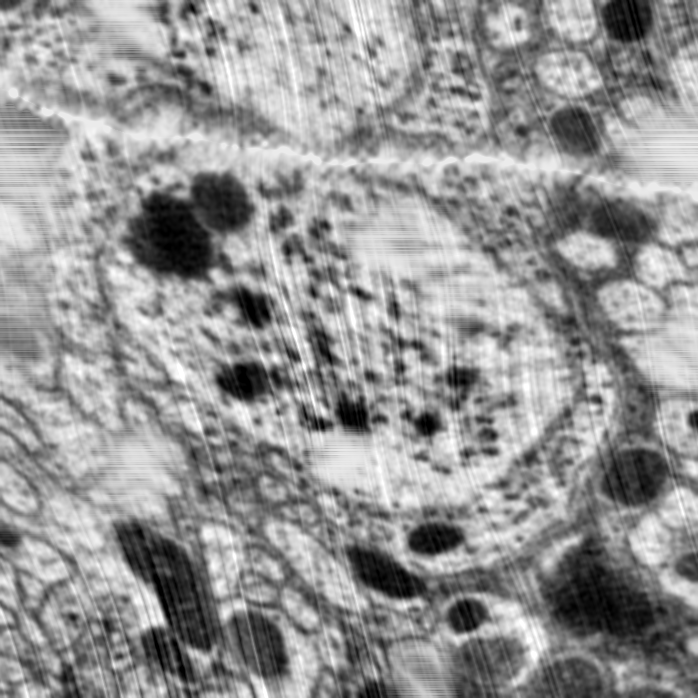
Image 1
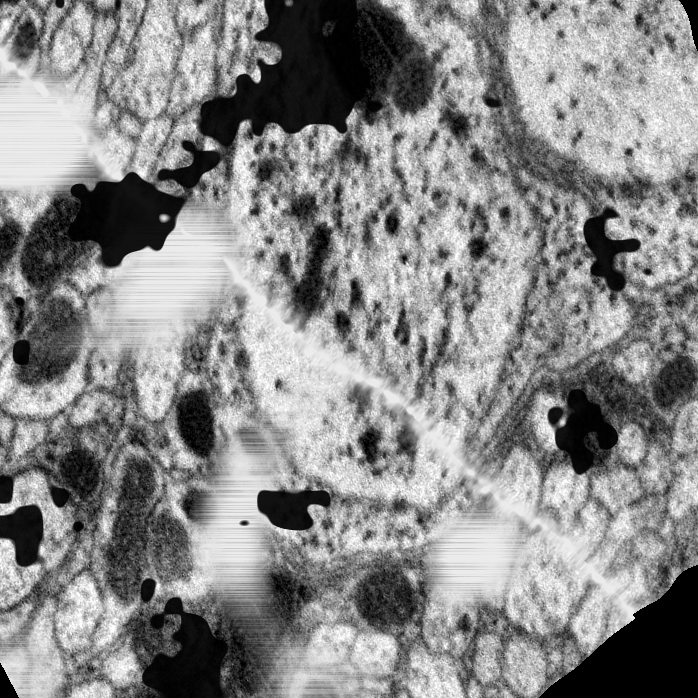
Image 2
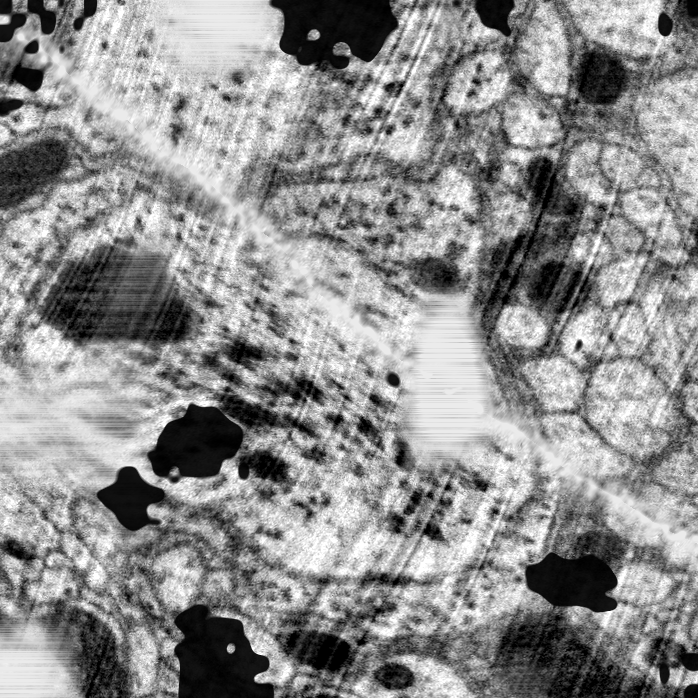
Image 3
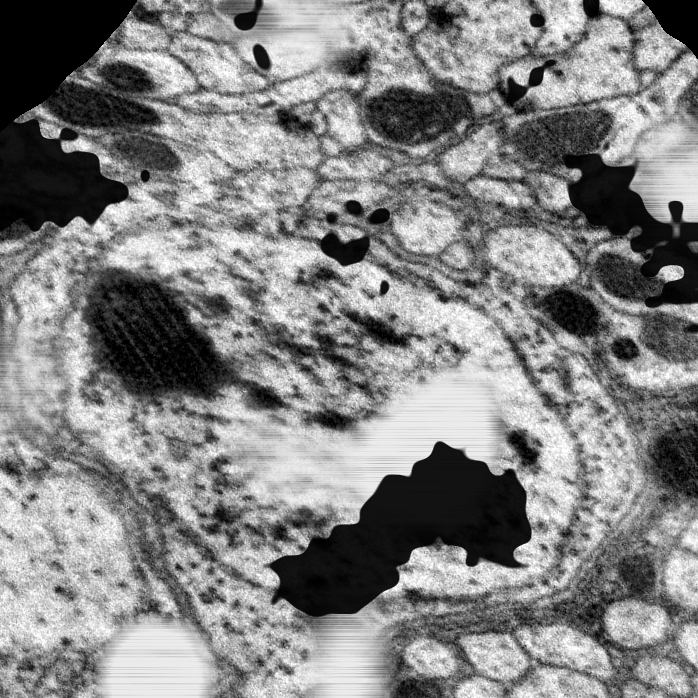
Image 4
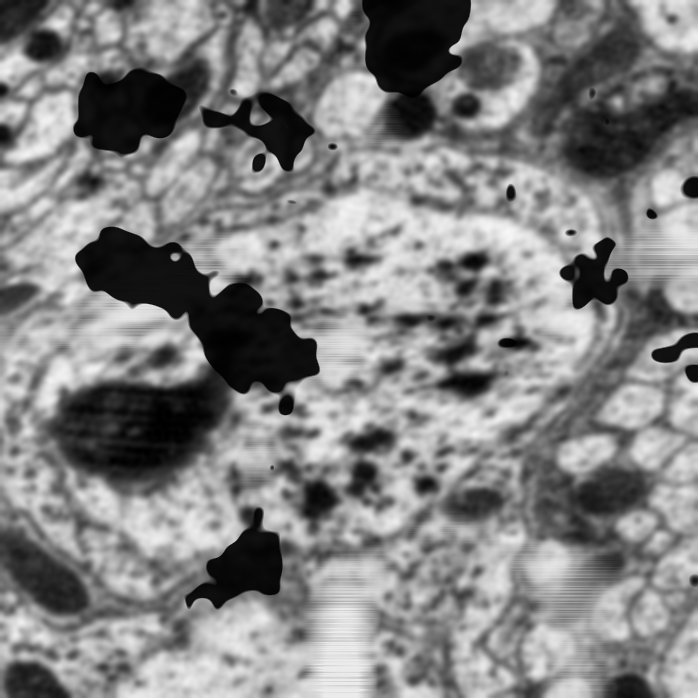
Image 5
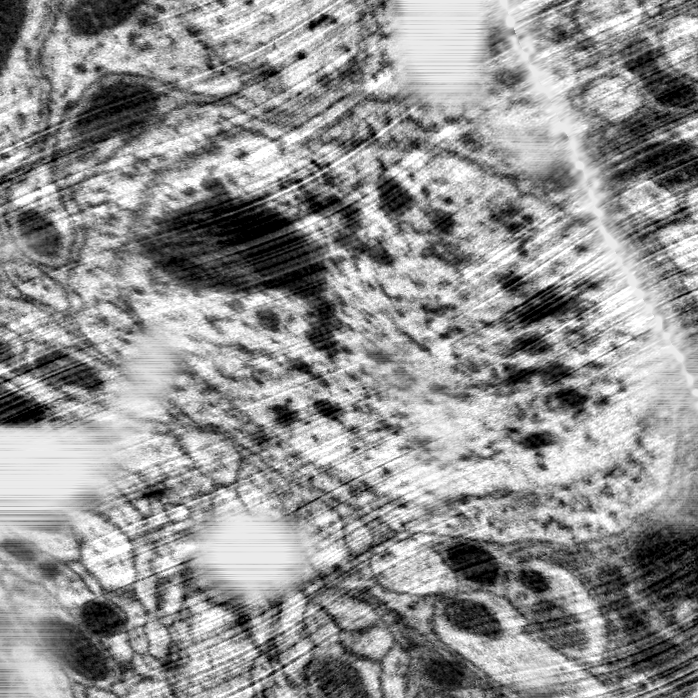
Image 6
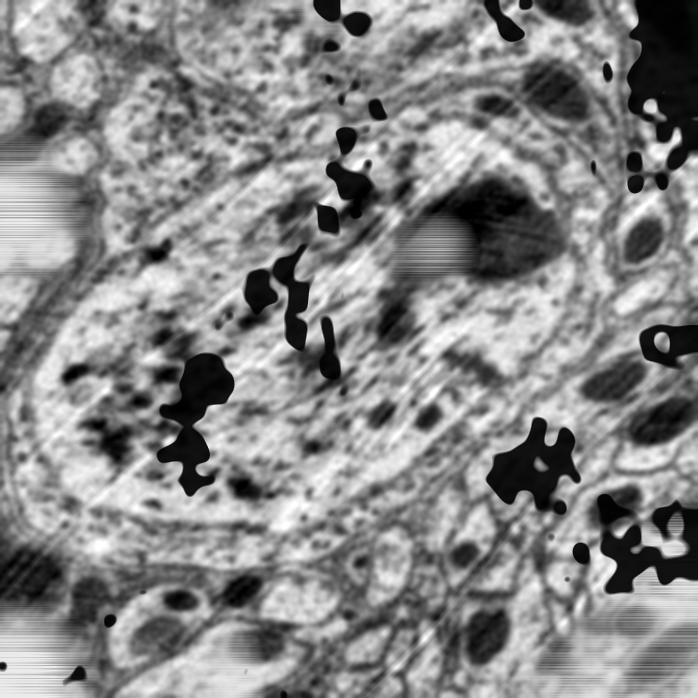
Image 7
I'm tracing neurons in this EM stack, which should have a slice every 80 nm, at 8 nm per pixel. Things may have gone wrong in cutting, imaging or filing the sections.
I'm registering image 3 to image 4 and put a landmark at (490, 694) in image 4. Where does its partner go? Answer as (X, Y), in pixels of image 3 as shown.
(589, 353)

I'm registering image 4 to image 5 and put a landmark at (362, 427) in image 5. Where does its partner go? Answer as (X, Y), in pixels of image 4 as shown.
(312, 504)

